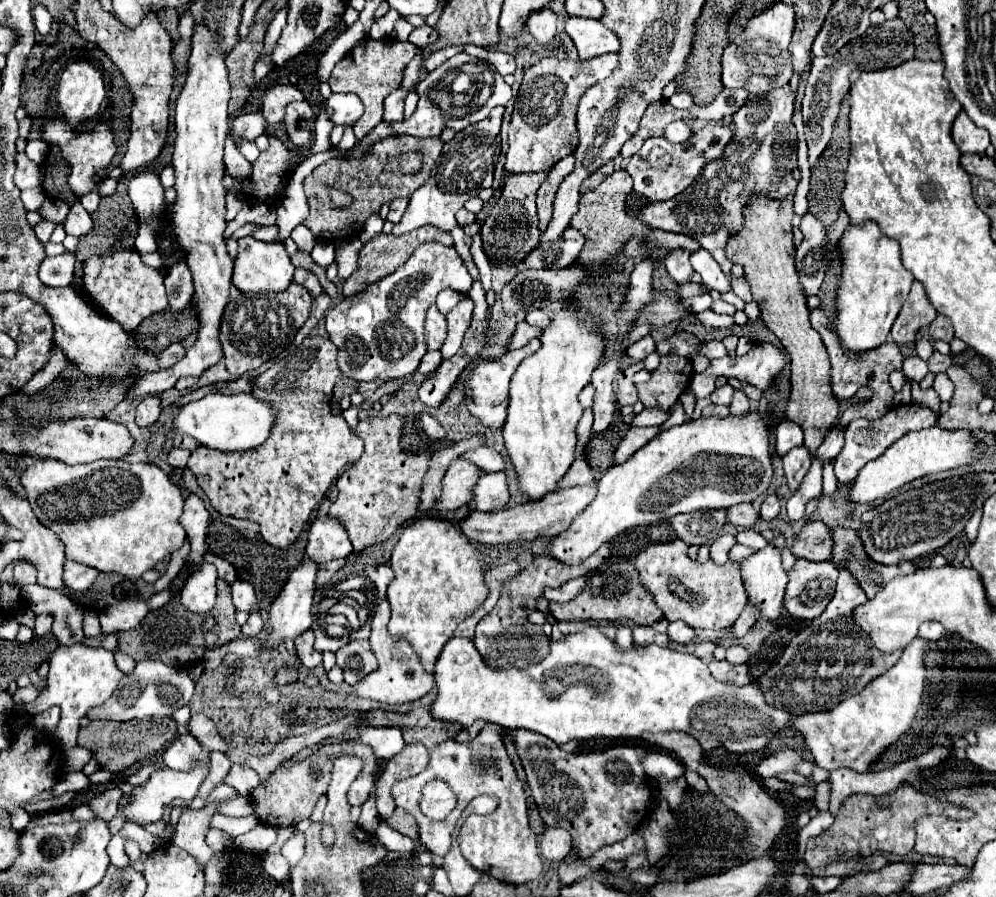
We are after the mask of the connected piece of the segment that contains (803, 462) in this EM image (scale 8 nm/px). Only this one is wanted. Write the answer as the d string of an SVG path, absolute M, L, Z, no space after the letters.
M802 444L802 446L796 446L794 450L790 450L786 456L784 456L784 472L786 472L786 478L788 478L788 486L792 492L798 490L804 474L808 472L810 468L810 450Z

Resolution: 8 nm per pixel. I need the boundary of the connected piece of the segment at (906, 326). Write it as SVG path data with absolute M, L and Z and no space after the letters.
M914 280L910 294L908 294L890 334L896 344L914 342L918 330L928 326L934 318L936 318L936 310L932 308L924 286L918 280Z

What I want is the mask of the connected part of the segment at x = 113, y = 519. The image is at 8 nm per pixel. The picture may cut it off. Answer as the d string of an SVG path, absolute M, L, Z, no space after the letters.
M46 458L46 460L36 460L32 466L28 466L22 474L22 484L26 488L26 498L36 514L36 518L50 530L54 530L58 534L58 538L64 542L66 546L66 558L68 560L74 560L74 562L80 562L80 564L86 564L86 566L92 566L96 568L98 572L114 572L114 574L120 574L124 578L140 578L144 572L156 568L160 562L164 562L168 556L172 556L172 552L180 550L184 540L186 540L186 530L184 526L180 524L180 516L184 512L184 496L180 492L180 488L176 484L170 482L170 478L162 472L162 468L158 468L156 464L128 464L128 462L120 462L120 460L96 460L96 462L88 462L88 464L76 464L76 466L70 466L70 464L64 464L60 460L52 460L52 458Z

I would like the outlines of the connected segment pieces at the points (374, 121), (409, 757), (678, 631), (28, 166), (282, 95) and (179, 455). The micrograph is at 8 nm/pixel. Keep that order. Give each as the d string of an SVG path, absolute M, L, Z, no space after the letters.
M390 36L382 38L382 40L374 40L374 38L364 38L360 42L354 44L354 48L336 64L334 72L332 72L332 86L336 88L336 92L354 92L362 98L366 110L362 114L362 118L354 124L354 134L356 138L364 138L374 126L378 126L382 122L382 114L384 114L384 98L394 92L400 82L402 82L402 72L406 68L406 64L418 54L418 48L412 42L398 42Z
M414 742L414 744L406 744L402 752L398 752L394 758L388 760L386 770L382 772L382 776L376 782L376 804L378 804L378 814L388 818L392 816L396 804L392 798L392 786L398 780L410 778L420 774L428 764L428 750L424 744Z
M670 622L668 626L668 636L670 640L674 642L680 642L680 644L686 644L694 638L694 632L690 630L690 626L686 622Z
M24 152L18 154L18 168L16 168L16 174L14 174L14 182L20 190L26 190L26 188L36 188L42 184L42 168L32 162Z
M276 84L276 86L272 86L266 92L264 102L262 102L262 114L264 114L266 122L270 122L270 124L282 122L286 106L290 102L304 102L304 94L292 84L284 84L284 86Z
M172 448L172 450L168 452L168 462L170 462L170 466L174 466L174 468L182 468L182 470L184 470L188 458L190 458L190 452L188 452L188 450Z

